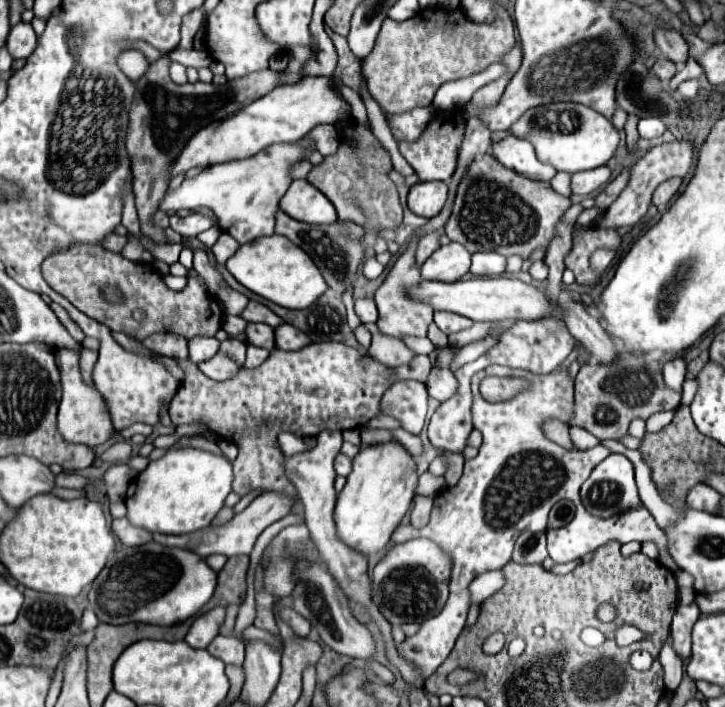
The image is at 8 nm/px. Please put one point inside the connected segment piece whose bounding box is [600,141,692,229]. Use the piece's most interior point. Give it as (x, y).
(665, 161)

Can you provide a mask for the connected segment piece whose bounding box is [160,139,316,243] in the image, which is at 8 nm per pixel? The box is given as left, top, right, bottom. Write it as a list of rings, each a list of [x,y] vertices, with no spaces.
[[[298,139],[292,143],[276,143],[248,159],[210,165],[198,177],[184,179],[184,183],[174,193],[166,193],[160,209],[170,213],[180,209],[208,207],[216,213],[220,229],[232,233],[238,243],[248,243],[258,237],[274,235],[278,201],[292,183],[290,169],[296,163],[308,159],[308,153],[312,151],[316,151],[316,143],[312,139]]]

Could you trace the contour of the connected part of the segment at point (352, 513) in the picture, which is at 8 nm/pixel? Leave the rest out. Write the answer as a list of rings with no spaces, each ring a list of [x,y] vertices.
[[[398,441],[364,447],[352,459],[352,471],[346,477],[342,493],[338,495],[334,511],[338,537],[364,555],[380,551],[410,509],[410,503],[416,495],[416,485],[416,463]]]

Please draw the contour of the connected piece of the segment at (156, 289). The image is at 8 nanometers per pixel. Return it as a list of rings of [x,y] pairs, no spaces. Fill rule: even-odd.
[[[74,243],[68,247],[68,251],[56,251],[56,255],[42,263],[42,275],[56,293],[64,295],[82,313],[100,321],[112,331],[122,331],[138,341],[158,331],[178,333],[186,339],[196,335],[214,337],[222,327],[224,311],[220,301],[202,287],[200,277],[188,277],[188,285],[182,291],[172,291],[164,285],[162,277],[152,265],[128,261],[120,253],[112,253],[102,245]],[[106,287],[118,287],[122,301],[106,301],[102,297]]]

